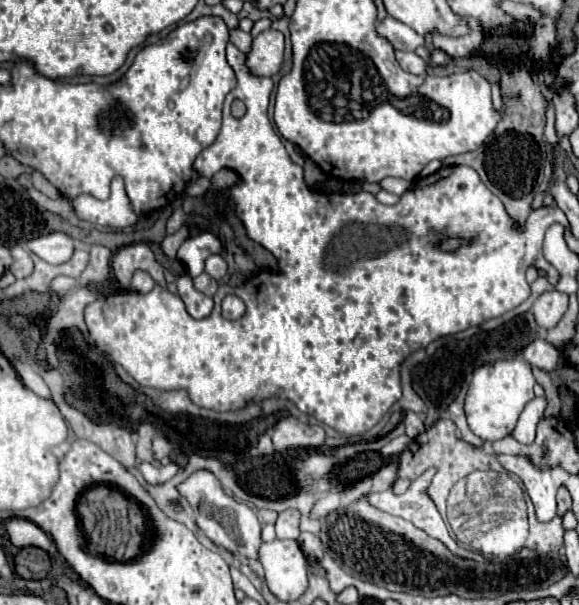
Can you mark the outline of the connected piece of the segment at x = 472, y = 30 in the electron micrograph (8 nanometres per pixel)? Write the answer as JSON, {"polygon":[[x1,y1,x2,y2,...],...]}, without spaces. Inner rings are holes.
{"polygon":[[465,16,465,22,469,26,469,32,463,36,445,36,439,32,433,32,433,46,437,50,443,50,451,58,469,58,471,54,479,52,481,40,485,40,485,30,479,20]]}

